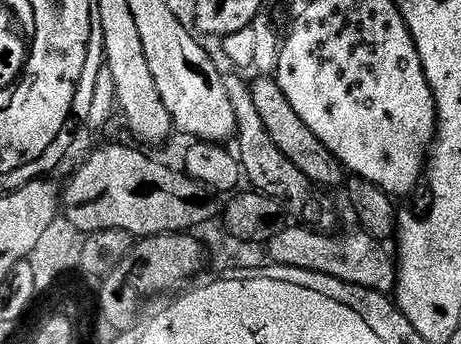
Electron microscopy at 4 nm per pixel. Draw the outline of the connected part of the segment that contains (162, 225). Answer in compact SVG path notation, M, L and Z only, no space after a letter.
M107 146L95 151L62 191L63 216L74 231L88 234L104 229L119 229L134 238L184 233L190 231L190 227L207 224L216 217L218 219L221 206L216 200L218 199L208 189L194 182L182 171L177 170L176 173L173 169L127 146Z

